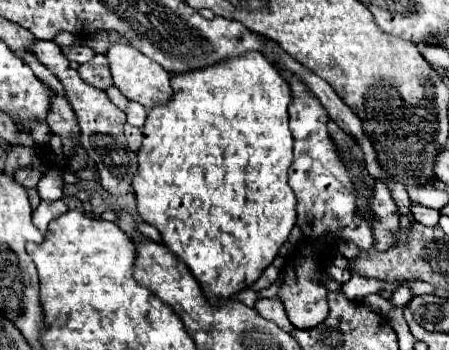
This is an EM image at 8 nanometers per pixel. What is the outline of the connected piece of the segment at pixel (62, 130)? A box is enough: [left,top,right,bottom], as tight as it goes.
[46,93,80,139]

